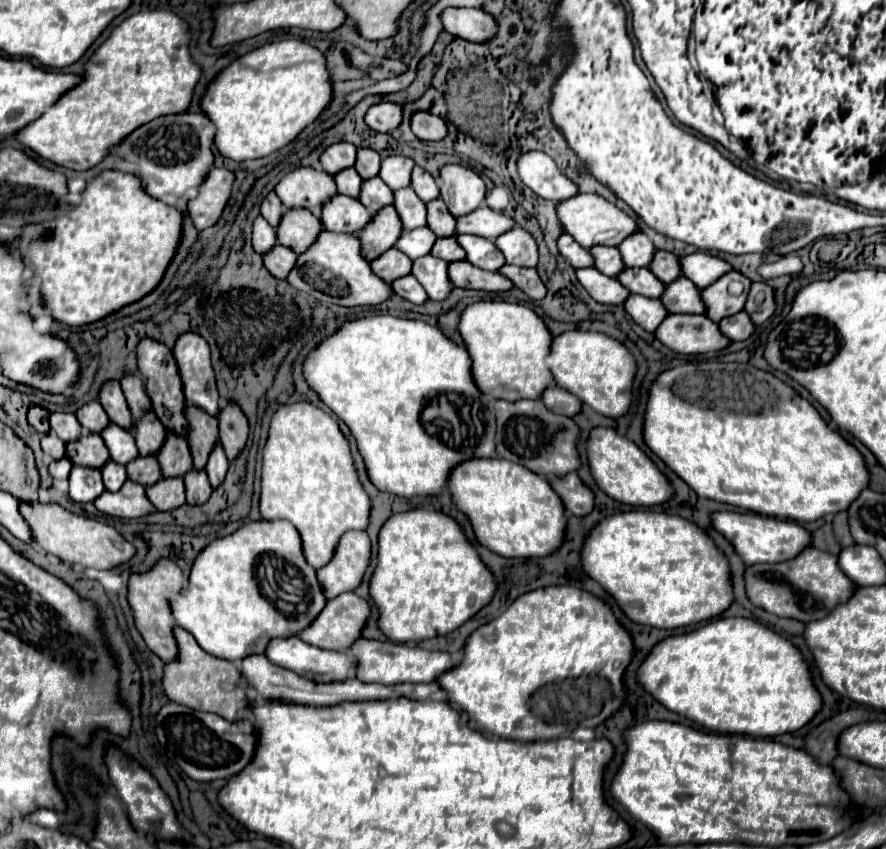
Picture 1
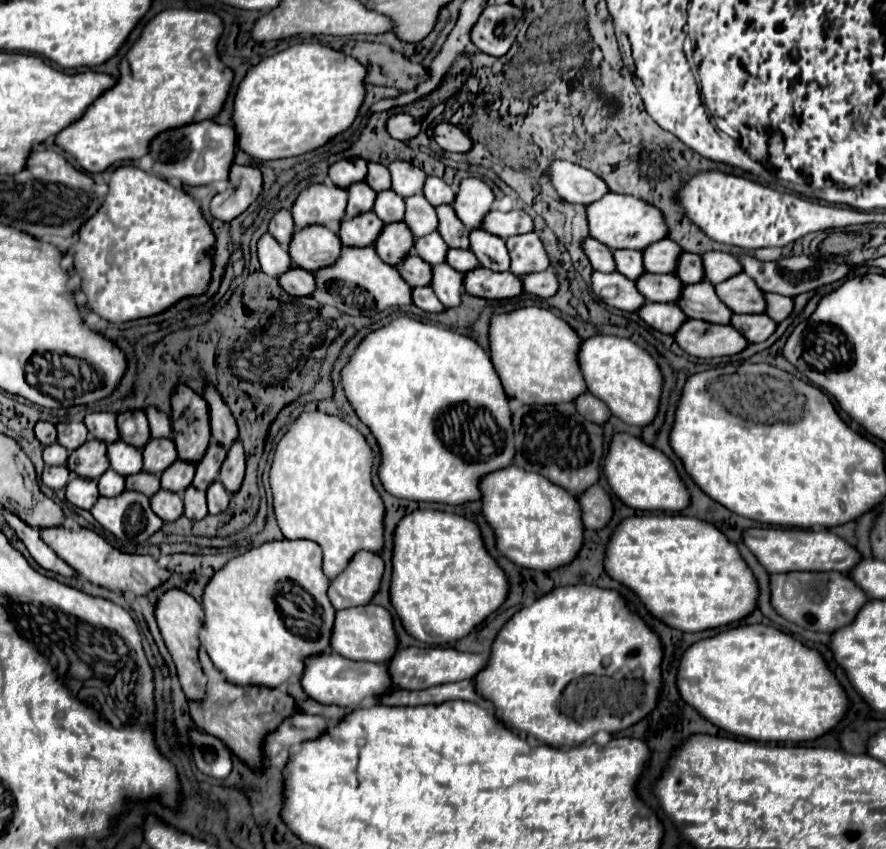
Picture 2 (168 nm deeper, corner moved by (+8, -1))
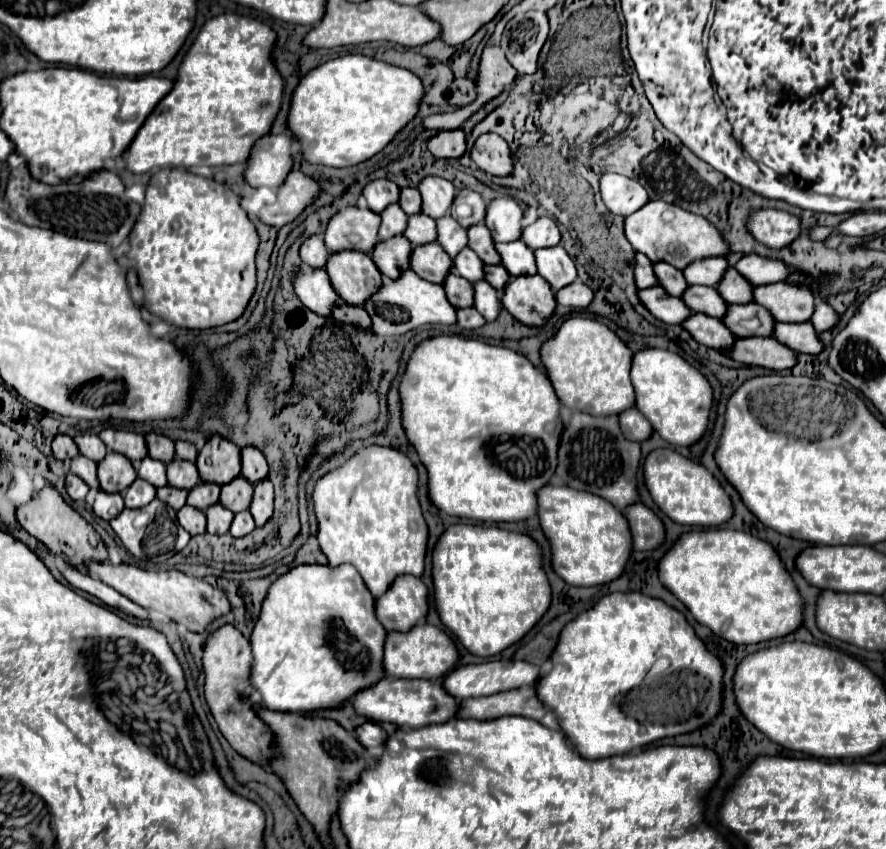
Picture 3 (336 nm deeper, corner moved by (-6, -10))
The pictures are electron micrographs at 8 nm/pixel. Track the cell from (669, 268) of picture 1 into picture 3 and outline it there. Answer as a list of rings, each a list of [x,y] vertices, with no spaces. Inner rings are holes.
[[[730,268],[724,274],[724,280],[718,286],[718,292],[722,294],[722,298],[730,304],[748,304],[754,300],[752,296],[754,286],[740,276],[740,272],[736,268]]]

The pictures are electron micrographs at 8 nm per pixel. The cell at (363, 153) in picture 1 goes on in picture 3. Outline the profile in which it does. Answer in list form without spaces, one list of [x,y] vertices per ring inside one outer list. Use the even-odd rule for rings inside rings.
[[[402,188],[398,204],[408,216],[410,214],[420,214],[422,212],[422,196],[420,196],[418,188]]]

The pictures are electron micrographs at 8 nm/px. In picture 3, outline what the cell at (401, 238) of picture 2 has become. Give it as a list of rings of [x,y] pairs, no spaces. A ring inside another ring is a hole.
[[[438,242],[414,246],[414,250],[412,250],[410,268],[428,282],[444,284],[452,266],[454,266],[452,258],[444,252],[444,248]]]

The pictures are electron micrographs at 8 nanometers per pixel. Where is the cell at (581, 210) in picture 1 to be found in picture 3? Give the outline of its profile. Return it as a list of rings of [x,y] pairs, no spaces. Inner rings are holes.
[[[652,200],[642,206],[638,212],[626,218],[626,236],[630,244],[646,254],[652,262],[668,262],[680,270],[684,270],[694,260],[710,258],[710,256],[730,256],[730,248],[726,248],[726,240],[714,224],[710,224],[704,216],[694,216],[678,208],[676,204],[666,204],[662,200]]]

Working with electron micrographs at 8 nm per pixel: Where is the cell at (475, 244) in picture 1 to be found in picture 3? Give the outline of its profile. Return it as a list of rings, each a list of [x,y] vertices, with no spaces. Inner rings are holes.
[[[508,242],[508,244],[496,244],[500,256],[502,256],[502,266],[512,274],[512,276],[524,276],[524,274],[536,274],[536,264],[534,264],[534,252],[522,242]]]

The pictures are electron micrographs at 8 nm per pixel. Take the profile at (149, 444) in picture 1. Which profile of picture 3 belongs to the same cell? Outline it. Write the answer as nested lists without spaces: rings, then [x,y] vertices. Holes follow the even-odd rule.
[[[176,458],[166,468],[168,468],[168,484],[174,488],[192,490],[200,482],[196,464],[192,464],[192,462],[184,462],[184,460]]]

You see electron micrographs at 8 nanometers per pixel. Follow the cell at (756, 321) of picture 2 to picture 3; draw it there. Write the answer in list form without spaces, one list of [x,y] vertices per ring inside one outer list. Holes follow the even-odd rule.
[[[778,322],[774,328],[774,338],[780,340],[782,344],[790,346],[792,350],[804,352],[804,354],[820,354],[824,350],[820,336],[816,334],[814,326],[810,326],[808,322],[804,322],[804,324]]]

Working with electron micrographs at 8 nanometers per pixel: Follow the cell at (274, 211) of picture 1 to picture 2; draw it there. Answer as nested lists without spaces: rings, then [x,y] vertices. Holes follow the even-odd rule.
[[[280,209],[280,211],[270,219],[270,223],[268,223],[268,233],[270,233],[278,243],[288,245],[292,233],[294,233],[294,221],[292,221],[290,211]]]

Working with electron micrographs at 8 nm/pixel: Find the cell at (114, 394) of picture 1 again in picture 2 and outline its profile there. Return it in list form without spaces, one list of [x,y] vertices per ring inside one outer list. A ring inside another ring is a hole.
[[[120,411],[116,417],[116,423],[118,423],[120,439],[134,447],[142,447],[150,439],[144,411]]]

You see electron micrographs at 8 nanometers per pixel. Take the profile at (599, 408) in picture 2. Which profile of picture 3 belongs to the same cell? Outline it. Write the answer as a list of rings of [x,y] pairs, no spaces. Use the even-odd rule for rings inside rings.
[[[636,408],[622,412],[620,424],[622,424],[622,432],[626,434],[626,438],[634,442],[644,442],[654,434],[654,428],[650,428],[650,422],[642,414],[638,414]]]

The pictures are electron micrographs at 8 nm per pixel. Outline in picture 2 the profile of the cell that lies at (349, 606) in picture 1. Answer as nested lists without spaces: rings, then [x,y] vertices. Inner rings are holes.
[[[374,603],[336,611],[334,627],[330,635],[330,649],[354,661],[386,663],[396,653],[396,635],[394,635],[390,613],[384,607],[374,605]]]

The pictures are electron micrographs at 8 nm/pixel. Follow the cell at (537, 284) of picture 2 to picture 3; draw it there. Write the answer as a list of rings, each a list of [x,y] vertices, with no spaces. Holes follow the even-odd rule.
[[[576,280],[574,284],[556,292],[556,302],[562,306],[588,308],[592,304],[592,300],[594,300],[594,292],[582,280]]]

